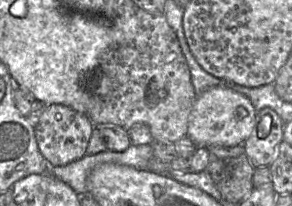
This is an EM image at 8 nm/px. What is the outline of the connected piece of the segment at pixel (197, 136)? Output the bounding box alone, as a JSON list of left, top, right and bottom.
[187,86,256,147]

